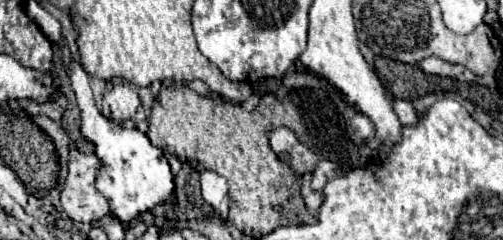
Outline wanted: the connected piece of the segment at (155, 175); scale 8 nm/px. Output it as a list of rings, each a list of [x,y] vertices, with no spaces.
[[[78,62],[70,64],[70,82],[72,82],[72,90],[76,92],[78,106],[82,110],[80,132],[84,136],[84,140],[94,144],[94,154],[100,160],[100,170],[96,174],[94,184],[98,188],[98,192],[108,200],[112,214],[120,222],[130,222],[140,212],[146,212],[146,210],[152,210],[154,206],[172,202],[176,182],[174,182],[170,164],[164,158],[164,152],[160,148],[152,146],[144,132],[110,122],[106,116],[102,116],[98,112],[94,98],[92,98],[92,90],[90,90],[90,78]]]

